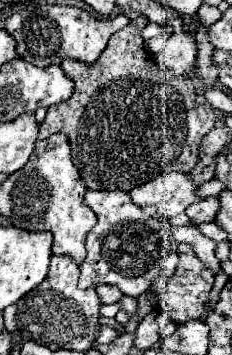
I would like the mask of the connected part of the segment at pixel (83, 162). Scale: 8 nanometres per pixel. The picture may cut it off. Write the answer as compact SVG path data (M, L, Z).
M138 16L126 28L118 30L94 64L64 60L60 66L66 76L74 80L74 94L70 100L50 106L44 122L40 122L38 130L46 130L44 136L54 132L64 132L68 136L74 166L90 190L130 192L162 172L190 172L198 162L202 136L214 128L214 110L208 104L196 102L196 80L162 70L154 56L144 48L144 38L140 32L146 24L146 16Z

